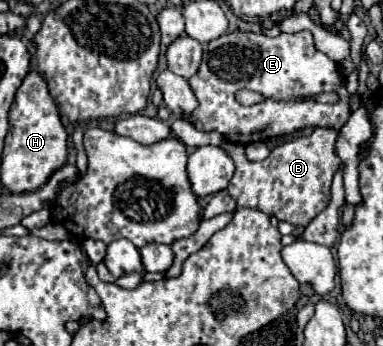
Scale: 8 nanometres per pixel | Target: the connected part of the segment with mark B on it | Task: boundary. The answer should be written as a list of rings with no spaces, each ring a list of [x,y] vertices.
[[[312,130],[310,134],[300,134],[280,142],[262,162],[248,162],[240,144],[222,142],[220,148],[224,148],[224,152],[228,152],[236,164],[234,178],[226,190],[238,202],[238,206],[254,208],[268,216],[276,216],[282,222],[298,224],[300,230],[294,234],[300,238],[308,222],[318,216],[330,202],[332,174],[342,164],[334,154],[334,140],[336,130]]]

